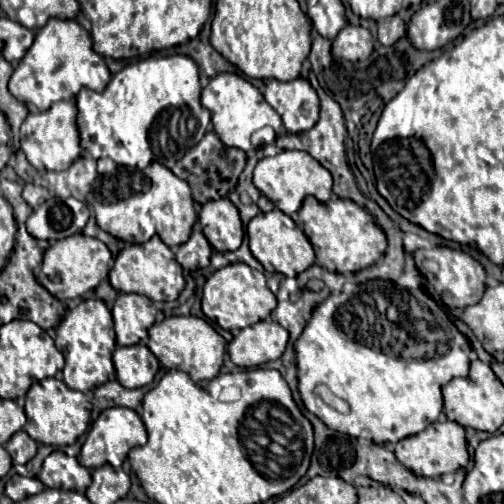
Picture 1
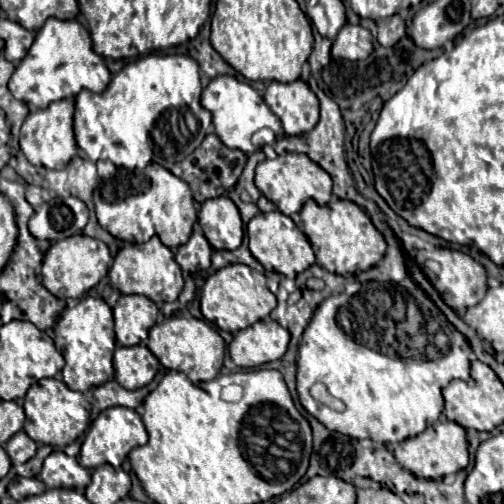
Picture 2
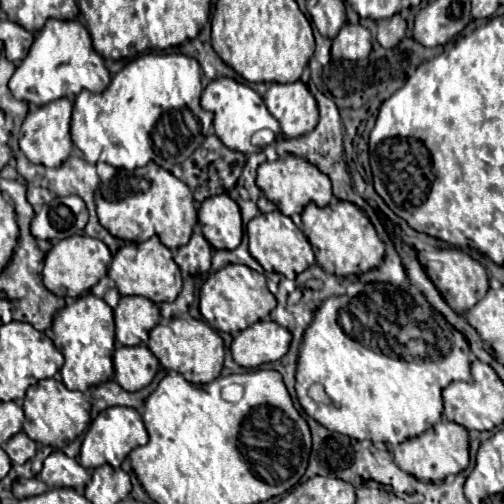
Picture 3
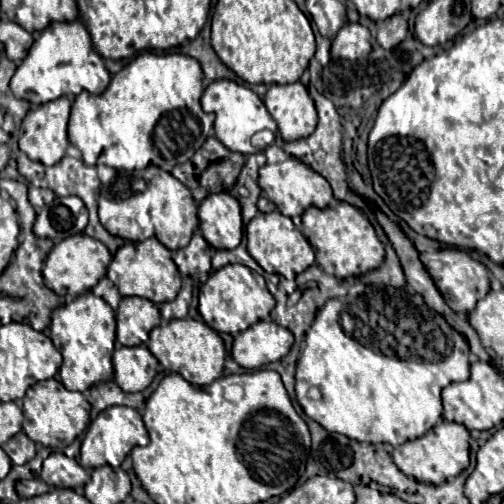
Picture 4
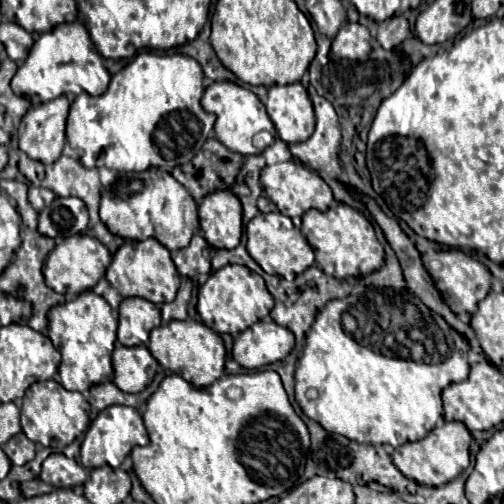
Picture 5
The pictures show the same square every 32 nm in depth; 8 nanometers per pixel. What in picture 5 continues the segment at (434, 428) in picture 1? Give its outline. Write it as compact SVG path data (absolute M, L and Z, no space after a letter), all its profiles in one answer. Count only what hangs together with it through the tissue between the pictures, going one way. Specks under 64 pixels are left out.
M446 422L444 426L436 426L428 432L426 438L416 440L416 442L408 442L398 446L392 452L392 462L396 464L396 468L416 480L418 484L426 484L426 486L440 486L446 484L448 480L456 478L468 464L468 448L470 448L470 432L464 424L460 422Z

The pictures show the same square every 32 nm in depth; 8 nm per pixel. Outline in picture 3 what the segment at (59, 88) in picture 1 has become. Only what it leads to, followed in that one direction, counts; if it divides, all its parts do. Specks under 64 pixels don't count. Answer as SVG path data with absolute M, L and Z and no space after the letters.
M48 20L48 24L36 34L28 56L12 74L8 88L18 100L44 106L58 98L76 96L82 90L104 92L108 84L110 72L104 66L104 58L92 48L88 30L78 20Z

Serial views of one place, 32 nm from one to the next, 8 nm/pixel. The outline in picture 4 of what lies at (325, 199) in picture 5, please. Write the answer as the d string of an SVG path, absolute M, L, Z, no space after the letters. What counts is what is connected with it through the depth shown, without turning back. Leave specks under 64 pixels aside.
M290 156L284 162L264 164L260 168L258 186L262 188L266 198L272 200L276 204L276 208L284 216L290 216L290 218L300 216L308 206L326 208L330 204L330 200L332 200L332 188L328 184L328 180L324 176L320 176L316 170L312 170L308 164L304 164L302 160L296 160L294 156Z

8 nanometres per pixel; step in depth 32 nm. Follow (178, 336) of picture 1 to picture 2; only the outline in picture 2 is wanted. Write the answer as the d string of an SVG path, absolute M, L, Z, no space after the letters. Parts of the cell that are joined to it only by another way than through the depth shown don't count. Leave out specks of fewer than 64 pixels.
M172 316L150 328L148 348L152 350L152 354L160 360L164 368L184 372L196 384L196 382L212 380L220 374L224 352L226 352L226 342L204 320L198 320L192 316Z

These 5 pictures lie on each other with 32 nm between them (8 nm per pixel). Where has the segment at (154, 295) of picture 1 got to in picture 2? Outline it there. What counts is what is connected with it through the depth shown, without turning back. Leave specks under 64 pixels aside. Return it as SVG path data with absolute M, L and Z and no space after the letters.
M152 236L144 244L126 244L114 258L114 264L108 272L112 286L122 294L142 294L152 302L174 302L182 292L184 280L182 270L174 260L174 254L168 246L160 242L158 236Z

